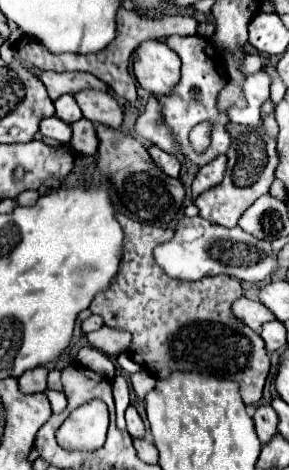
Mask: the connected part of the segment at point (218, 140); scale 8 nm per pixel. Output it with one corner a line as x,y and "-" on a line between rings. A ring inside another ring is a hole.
170,36
166,40
166,44
180,56
182,60
182,76
180,76
180,82
172,88
172,92
164,98
156,96
158,100
158,106
162,110
162,120
164,124
170,128
170,132
174,134
174,138
178,140
178,146
180,146
180,152
192,162
196,164
198,168
200,166
206,166
208,162
212,162
216,156
220,154
226,154
228,148
230,148
230,134
226,132
226,124
230,122
228,114
226,112
220,112
218,110
218,94
220,90
226,86
226,70
224,70
224,60
220,56
220,52
214,48
214,44
204,38
204,36
-
204,120
210,120
214,122
214,128
212,128
212,144
210,148
204,152
204,154
196,154
188,142
188,134
190,130
204,122

